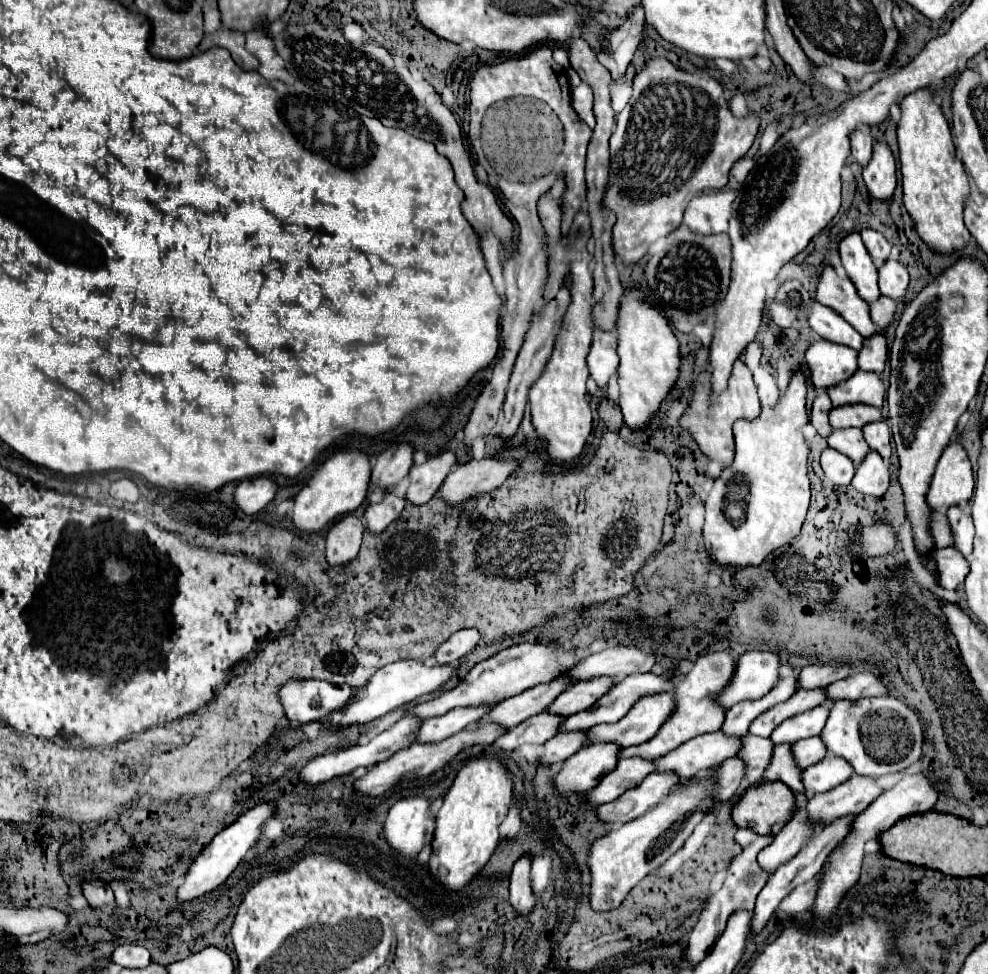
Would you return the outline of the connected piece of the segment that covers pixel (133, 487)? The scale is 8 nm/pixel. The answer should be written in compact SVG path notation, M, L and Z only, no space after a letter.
M124 477L124 479L118 479L110 485L110 495L114 499L126 501L126 503L136 503L140 499L140 489L132 479Z

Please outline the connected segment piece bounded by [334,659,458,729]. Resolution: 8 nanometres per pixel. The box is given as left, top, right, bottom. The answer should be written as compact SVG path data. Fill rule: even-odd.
M396 661L396 663L388 663L384 665L380 671L376 671L376 675L368 681L366 685L366 695L362 699L354 699L348 709L346 715L340 723L334 723L334 729L342 729L348 725L362 725L368 723L372 719L378 719L390 711L394 711L400 705L406 705L422 695L428 695L432 691L438 691L446 681L450 681L454 675L458 673L458 665L434 665L428 667L422 661Z

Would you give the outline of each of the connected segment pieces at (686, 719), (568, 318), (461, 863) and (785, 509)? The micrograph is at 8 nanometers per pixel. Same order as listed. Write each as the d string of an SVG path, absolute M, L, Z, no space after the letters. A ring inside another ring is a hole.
M710 653L710 655L702 655L692 671L688 671L680 683L676 685L674 691L674 711L672 715L664 721L664 725L660 727L660 731L656 733L656 737L652 737L648 743L636 745L636 747L628 747L628 749L620 749L618 751L618 759L628 759L628 757L642 757L642 759L656 759L660 755L670 753L672 749L676 749L680 743L700 735L700 733L712 733L720 729L720 723L724 721L724 709L718 707L714 703L714 695L720 693L726 685L728 679L732 677L734 671L734 659L728 653Z
M562 177L556 179L554 187L540 199L538 211L542 225L548 233L550 241L550 279L546 287L546 299L552 299L558 293L558 287L564 283L566 273L572 273L570 281L570 293L572 293L572 303L564 315L562 329L558 333L554 353L546 365L544 375L540 381L534 383L532 393L530 393L530 411L532 411L532 425L534 431L548 453L550 459L554 461L574 461L580 457L584 451L584 445L592 433L592 409L588 403L588 391L586 391L586 379L588 379L588 367L586 367L586 357L590 351L592 343L592 305L588 301L588 295L592 291L592 275L588 269L588 263L592 255L586 251L586 241L590 237L588 231L580 231L574 239L574 245L568 247L568 237L560 235L560 197L564 191L564 181Z
M472 759L466 767L460 769L460 773L454 779L454 785L444 797L442 809L436 815L436 831L434 831L428 869L430 869L430 875L438 883L442 883L444 887L452 891L460 891L470 885L474 875L488 863L494 849L498 847L498 825L508 815L510 801L512 801L512 781L510 781L508 771L500 763L488 761L488 759Z
M798 371L784 397L776 407L764 409L756 423L748 423L740 419L734 427L736 439L736 457L732 467L724 469L720 477L714 481L712 491L706 501L706 523L704 523L704 545L710 557L722 567L752 567L760 565L770 551L780 545L790 543L798 533L806 519L806 511L810 505L810 481L808 481L808 445L802 437L802 427L808 423L806 415L806 377Z

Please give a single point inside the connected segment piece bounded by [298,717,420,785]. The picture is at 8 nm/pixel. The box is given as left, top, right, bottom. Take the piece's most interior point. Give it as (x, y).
(324, 767)

